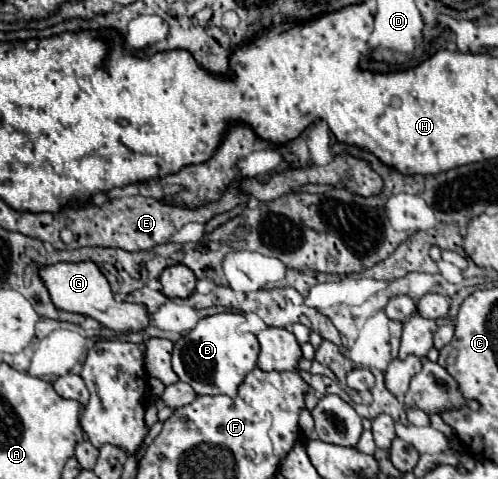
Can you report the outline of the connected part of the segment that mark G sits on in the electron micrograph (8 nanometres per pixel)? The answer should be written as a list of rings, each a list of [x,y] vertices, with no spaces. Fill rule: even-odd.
[[[80,261],[80,263],[56,263],[40,269],[40,279],[44,281],[52,303],[68,313],[80,313],[86,317],[96,319],[100,325],[114,329],[114,331],[140,331],[148,325],[148,315],[142,305],[132,303],[118,303],[110,289],[108,279],[98,269],[94,261]]]

